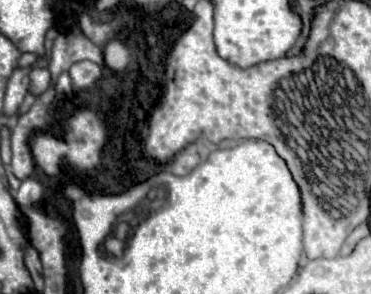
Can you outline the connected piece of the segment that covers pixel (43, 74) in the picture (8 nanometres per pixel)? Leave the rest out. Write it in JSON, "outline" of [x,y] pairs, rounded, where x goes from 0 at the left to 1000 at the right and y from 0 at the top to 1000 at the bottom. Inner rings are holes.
{"outline":[[[94,224],[94,231],[84,238],[84,293],[78,293],[78,306],[84,306],[89,320],[111,320],[111,313],[132,293],[132,272],[137,272],[132,238]]]}

